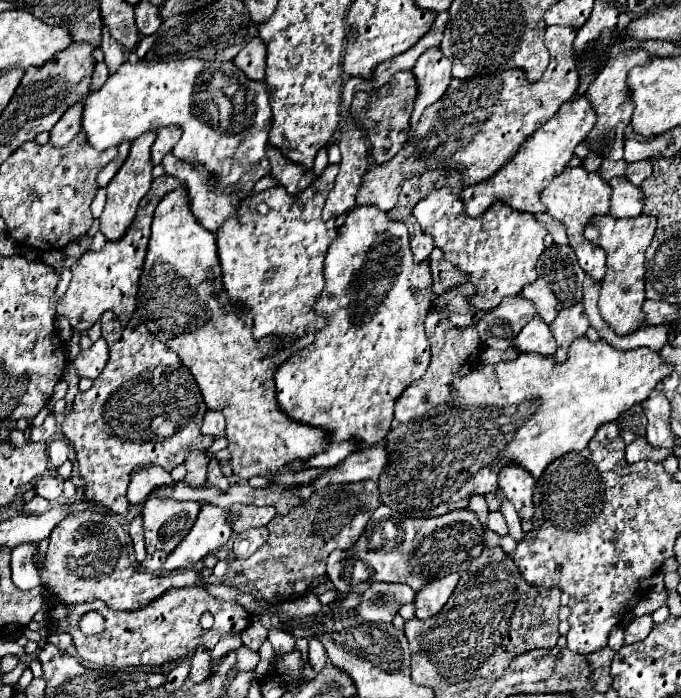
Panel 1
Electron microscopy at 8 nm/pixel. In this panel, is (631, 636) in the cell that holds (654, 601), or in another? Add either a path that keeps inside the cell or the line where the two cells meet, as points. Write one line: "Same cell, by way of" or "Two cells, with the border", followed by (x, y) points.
Two cells, with the border (632, 616), (640, 618), (640, 616), (644, 616), (644, 614), (652, 614)

